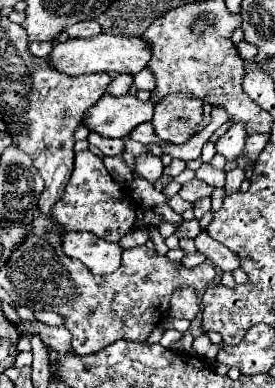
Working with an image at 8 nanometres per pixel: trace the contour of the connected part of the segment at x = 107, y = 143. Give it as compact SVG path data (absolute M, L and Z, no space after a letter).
M90 132L87 140L89 144L97 146L105 156L120 155L125 147L125 142L122 138L108 138L96 132Z

